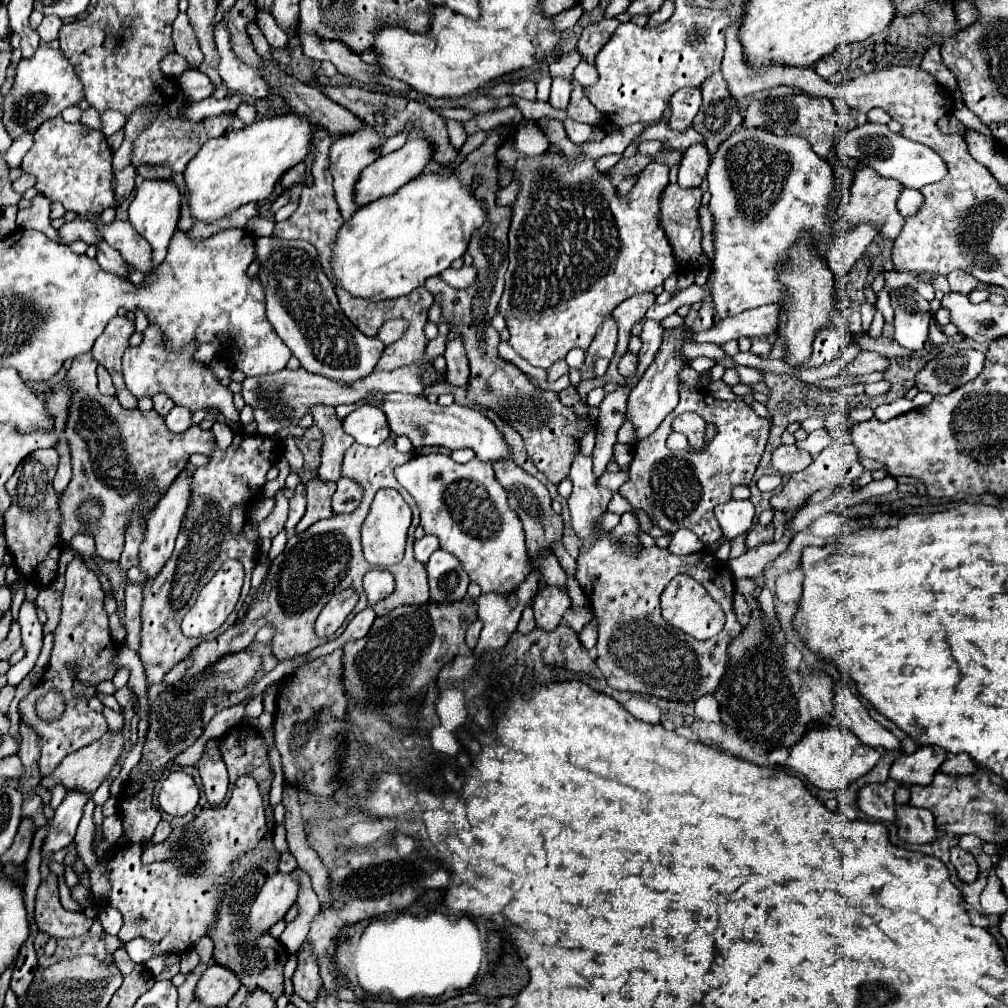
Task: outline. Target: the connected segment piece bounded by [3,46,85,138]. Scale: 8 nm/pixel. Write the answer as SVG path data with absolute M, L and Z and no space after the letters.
M47 46L37 48L31 60L23 58L19 62L13 88L15 88L15 112L11 114L7 98L5 98L5 110L3 110L3 122L11 138L17 138L27 130L39 128L45 120L55 118L67 106L73 106L85 98L83 86L79 76L75 74L75 68L69 64L69 60L63 56L61 50L47 48Z

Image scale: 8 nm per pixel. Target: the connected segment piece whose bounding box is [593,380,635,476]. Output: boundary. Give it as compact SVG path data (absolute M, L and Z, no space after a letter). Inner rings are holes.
M627 380L627 388L619 388L613 394L607 394L605 400L599 406L599 430L603 436L597 438L595 450L593 450L593 470L595 474L603 474L605 466L613 454L613 446L617 442L617 430L625 422L625 410L627 410L627 396L629 390L635 386L635 380ZM603 452L603 454L601 454ZM603 456L603 460L601 460Z

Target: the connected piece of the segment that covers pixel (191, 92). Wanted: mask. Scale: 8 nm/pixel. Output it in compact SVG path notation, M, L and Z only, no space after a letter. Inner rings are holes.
M187 70L177 78L179 88L185 92L185 100L193 102L193 100L203 100L207 96L211 96L213 92L213 84L211 80L199 72L199 70Z

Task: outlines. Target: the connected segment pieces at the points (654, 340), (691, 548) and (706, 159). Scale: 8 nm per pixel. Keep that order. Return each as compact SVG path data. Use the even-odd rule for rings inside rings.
M643 320L643 332L641 332L641 340L643 340L643 348L639 352L639 366L637 366L637 376L641 378L643 372L647 370L647 366L653 362L659 346L661 346L661 338L663 338L665 328L661 326L661 322L657 320Z
M677 530L673 534L673 540L669 544L669 552L671 554L677 554L677 556L683 556L683 554L693 554L693 552L699 552L703 550L705 544L691 532L691 530Z
M693 144L685 150L683 160L679 164L679 176L677 176L677 184L683 188L697 188L701 186L707 168L709 168L711 156L707 152L707 148L703 144Z

